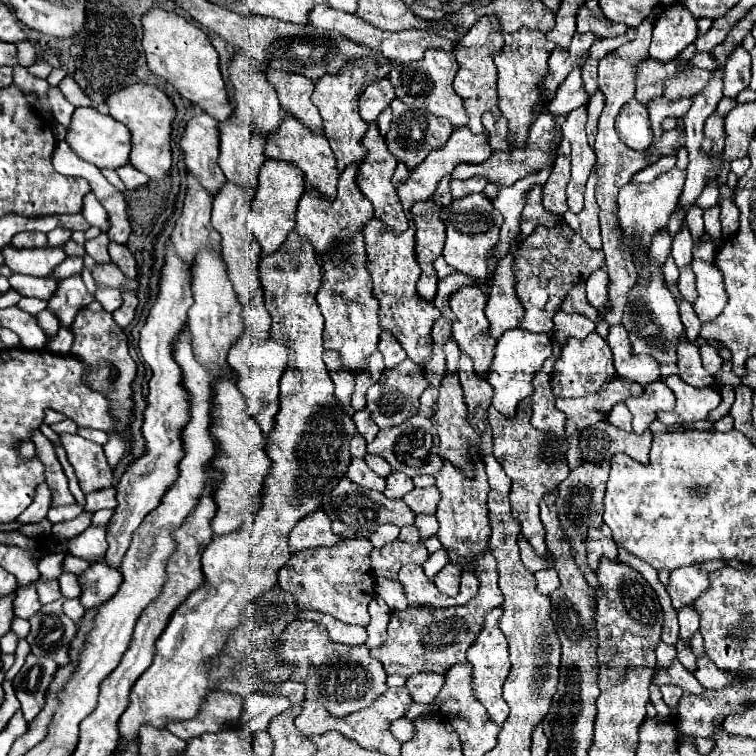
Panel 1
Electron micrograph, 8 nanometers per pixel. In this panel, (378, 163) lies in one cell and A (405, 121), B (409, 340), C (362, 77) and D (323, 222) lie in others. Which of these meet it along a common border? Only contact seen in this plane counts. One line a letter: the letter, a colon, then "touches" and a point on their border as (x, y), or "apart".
A: touches (389, 149)
B: touches (391, 227)
C: touches (363, 144)
D: touches (362, 192)

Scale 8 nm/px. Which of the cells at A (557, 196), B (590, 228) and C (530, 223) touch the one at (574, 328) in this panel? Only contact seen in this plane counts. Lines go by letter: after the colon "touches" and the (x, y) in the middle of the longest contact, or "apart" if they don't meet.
A: apart
B: apart
C: apart

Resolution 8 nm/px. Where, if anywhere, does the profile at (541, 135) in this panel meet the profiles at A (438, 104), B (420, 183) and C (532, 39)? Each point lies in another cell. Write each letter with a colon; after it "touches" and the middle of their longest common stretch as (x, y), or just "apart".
A: apart
B: touches (471, 163)
C: touches (527, 137)

